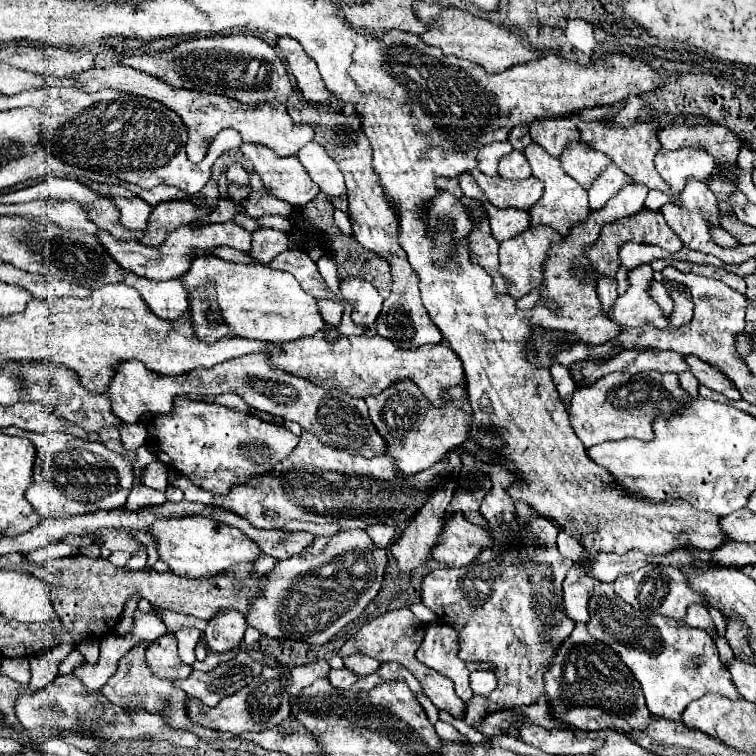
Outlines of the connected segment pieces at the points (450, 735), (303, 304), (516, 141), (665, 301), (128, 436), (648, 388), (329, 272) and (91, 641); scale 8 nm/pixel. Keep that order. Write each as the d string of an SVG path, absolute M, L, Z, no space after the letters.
M439 720L439 722L435 724L435 728L437 728L437 734L439 734L439 738L441 738L443 742L469 742L469 740L463 738L451 724L447 724L447 722L443 722L443 720Z
M199 256L183 280L189 294L195 290L195 286L199 286L199 282L215 282L219 308L223 310L223 326L207 330L207 320L203 318L203 302L199 302L199 298L191 302L191 310L195 310L195 326L199 326L199 338L207 342L215 342L215 338L223 338L223 334L237 334L251 340L283 344L311 336L319 330L331 330L319 312L317 300L307 294L289 272L273 270L271 266L233 264L215 256Z
M517 124L515 128L511 128L507 140L509 140L511 146L517 148L517 150L527 148L527 146L531 144L531 136L529 136L529 128L527 128L527 124Z
M653 282L651 284L651 296L653 296L653 300L663 308L663 312L669 316L671 312L673 312L673 300L669 298L669 294L667 294L667 290L665 290L665 286L663 284L659 284L659 282Z
M121 422L117 429L121 438L123 438L123 448L125 450L137 450L139 446L143 446L147 442L147 430L141 422L136 424Z
M613 372L597 380L589 388L577 388L569 400L567 412L571 426L585 448L603 444L607 440L623 440L627 436L639 440L651 440L653 430L651 422L657 414L671 414L689 400L689 394L679 386L677 374L671 372L643 372L643 374L625 374Z
M324 254L317 262L318 270L327 286L337 294L338 302L344 305L344 298L339 292L339 279L337 277L337 264L330 255Z
M87 638L87 640L79 642L77 644L77 650L85 656L85 660L89 664L93 664L93 662L99 660L99 640L97 638Z

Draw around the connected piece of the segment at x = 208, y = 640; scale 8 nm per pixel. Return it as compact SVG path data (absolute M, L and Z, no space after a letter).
M223 610L219 618L211 618L205 628L205 644L211 652L223 654L237 648L247 630L247 622L237 610Z

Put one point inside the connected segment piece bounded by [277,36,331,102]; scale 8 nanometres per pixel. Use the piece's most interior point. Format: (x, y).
(308, 79)

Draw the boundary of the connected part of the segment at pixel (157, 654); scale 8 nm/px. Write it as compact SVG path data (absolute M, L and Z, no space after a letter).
M165 634L151 642L145 652L145 660L155 678L177 680L191 674L191 666L183 664L177 654L177 640L173 634Z

